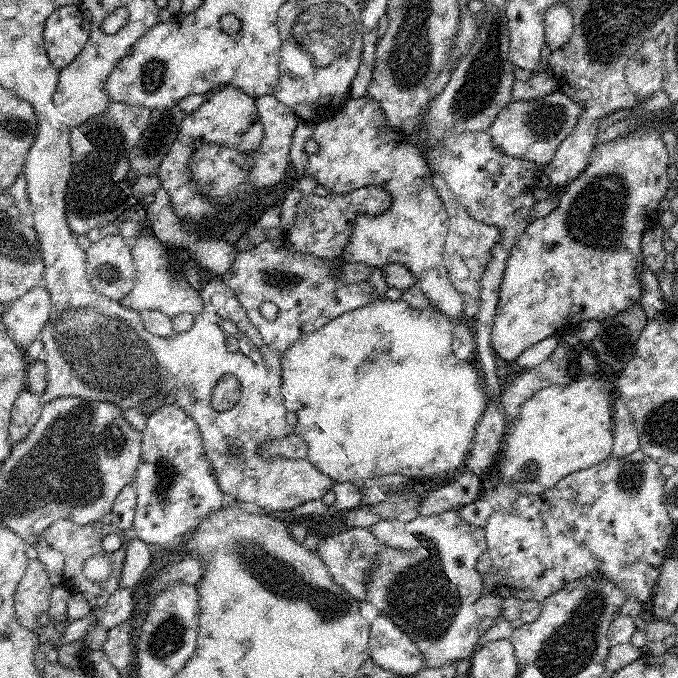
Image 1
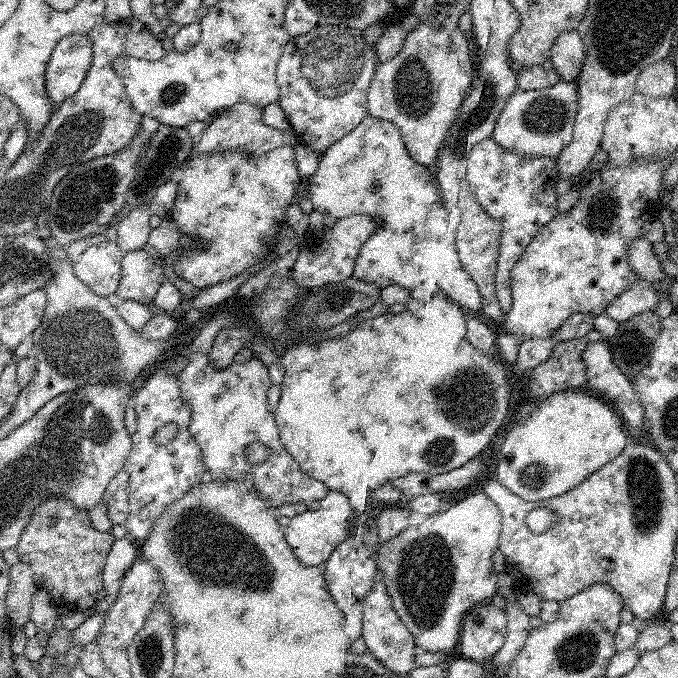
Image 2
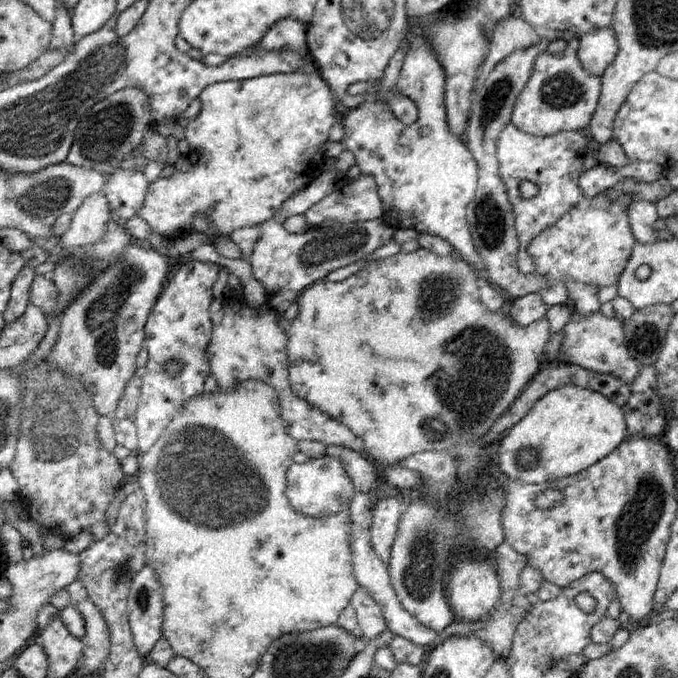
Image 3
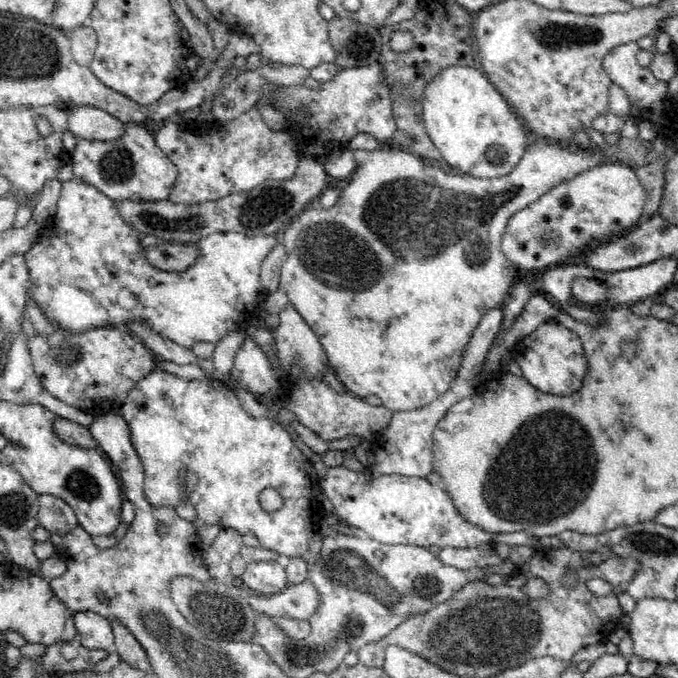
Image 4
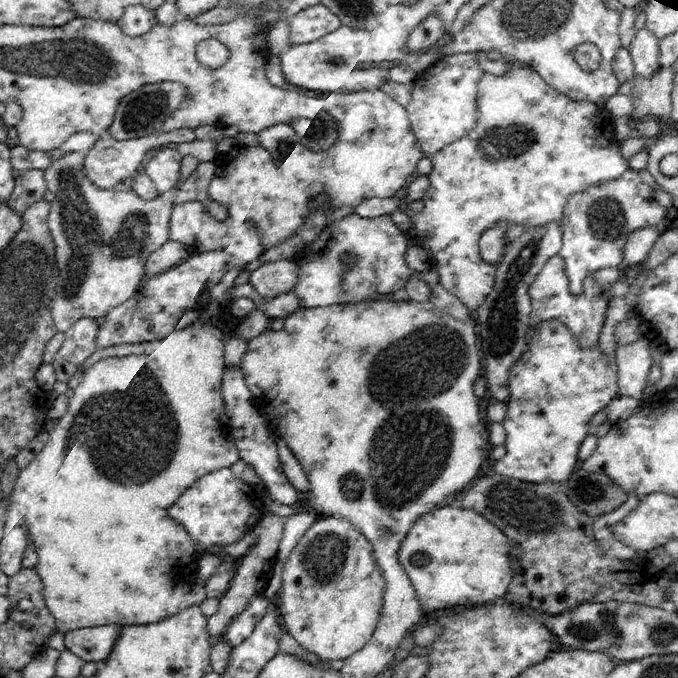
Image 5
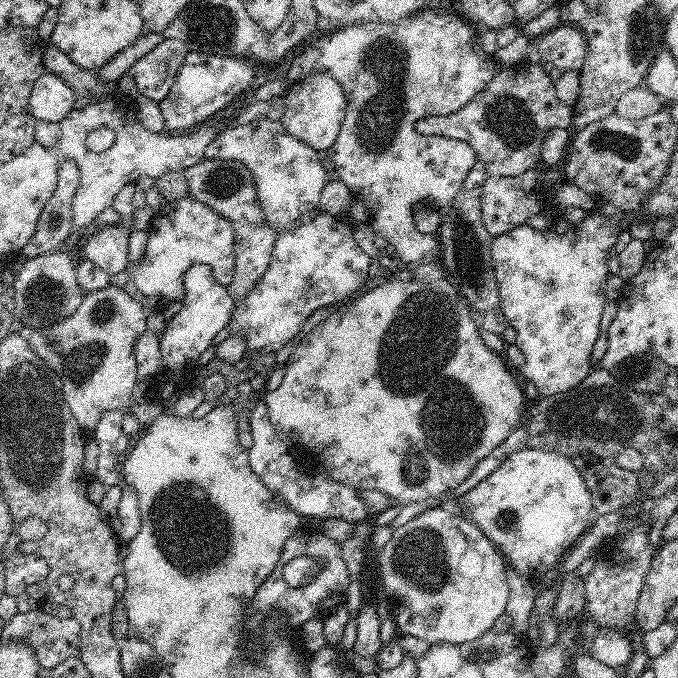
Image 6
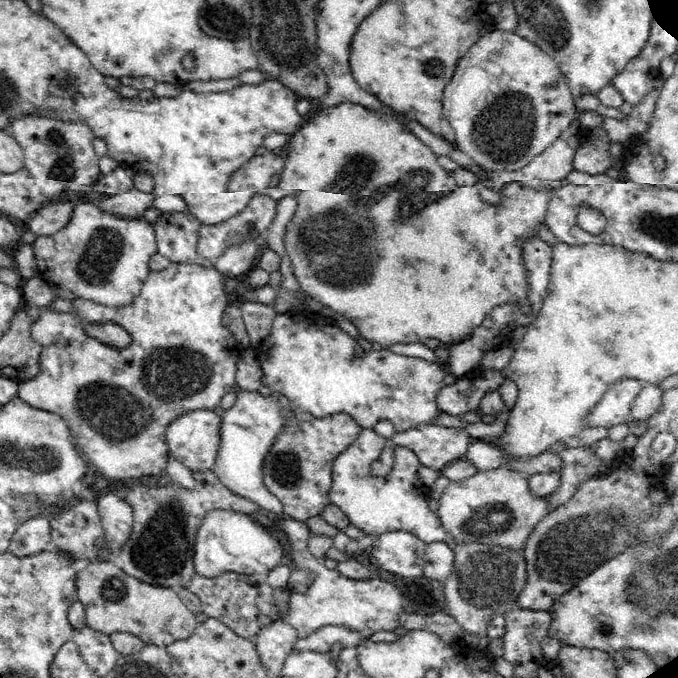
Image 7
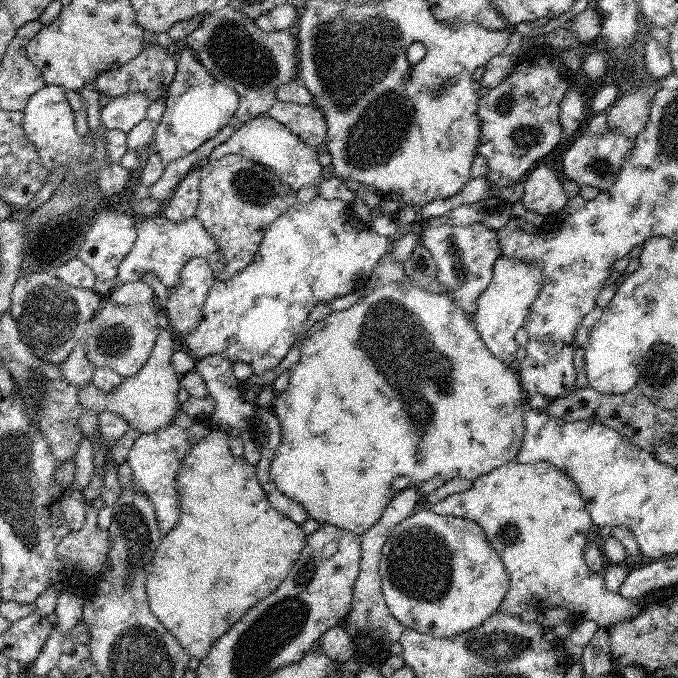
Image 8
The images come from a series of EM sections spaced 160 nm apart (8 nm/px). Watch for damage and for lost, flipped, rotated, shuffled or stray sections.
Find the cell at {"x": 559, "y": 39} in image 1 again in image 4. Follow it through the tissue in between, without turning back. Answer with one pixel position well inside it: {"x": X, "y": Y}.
{"x": 88, "y": 121}

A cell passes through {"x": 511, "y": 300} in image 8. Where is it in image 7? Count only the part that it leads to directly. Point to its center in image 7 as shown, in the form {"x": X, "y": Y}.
{"x": 253, "y": 178}

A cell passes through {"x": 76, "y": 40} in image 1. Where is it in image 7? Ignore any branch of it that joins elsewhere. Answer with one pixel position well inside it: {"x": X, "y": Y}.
{"x": 308, "y": 672}

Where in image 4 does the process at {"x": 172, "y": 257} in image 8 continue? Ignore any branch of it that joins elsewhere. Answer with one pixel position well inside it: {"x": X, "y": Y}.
{"x": 177, "y": 424}

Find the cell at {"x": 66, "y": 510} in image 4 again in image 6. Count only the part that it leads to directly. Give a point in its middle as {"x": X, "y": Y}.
{"x": 154, "y": 75}

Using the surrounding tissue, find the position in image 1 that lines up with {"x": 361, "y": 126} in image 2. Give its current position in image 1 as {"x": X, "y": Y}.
{"x": 354, "y": 102}

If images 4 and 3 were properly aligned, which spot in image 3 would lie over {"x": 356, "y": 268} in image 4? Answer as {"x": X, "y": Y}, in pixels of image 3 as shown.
{"x": 423, "y": 314}

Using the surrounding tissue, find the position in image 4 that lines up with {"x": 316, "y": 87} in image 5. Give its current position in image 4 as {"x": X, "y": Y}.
{"x": 118, "y": 486}

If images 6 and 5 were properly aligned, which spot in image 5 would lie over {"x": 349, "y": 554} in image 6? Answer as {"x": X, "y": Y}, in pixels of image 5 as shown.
{"x": 257, "y": 519}

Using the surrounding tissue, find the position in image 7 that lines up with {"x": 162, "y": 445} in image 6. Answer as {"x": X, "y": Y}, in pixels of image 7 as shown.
{"x": 552, "y": 411}

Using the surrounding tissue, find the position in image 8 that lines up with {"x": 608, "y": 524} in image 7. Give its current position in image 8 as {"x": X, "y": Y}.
{"x": 36, "y": 440}

